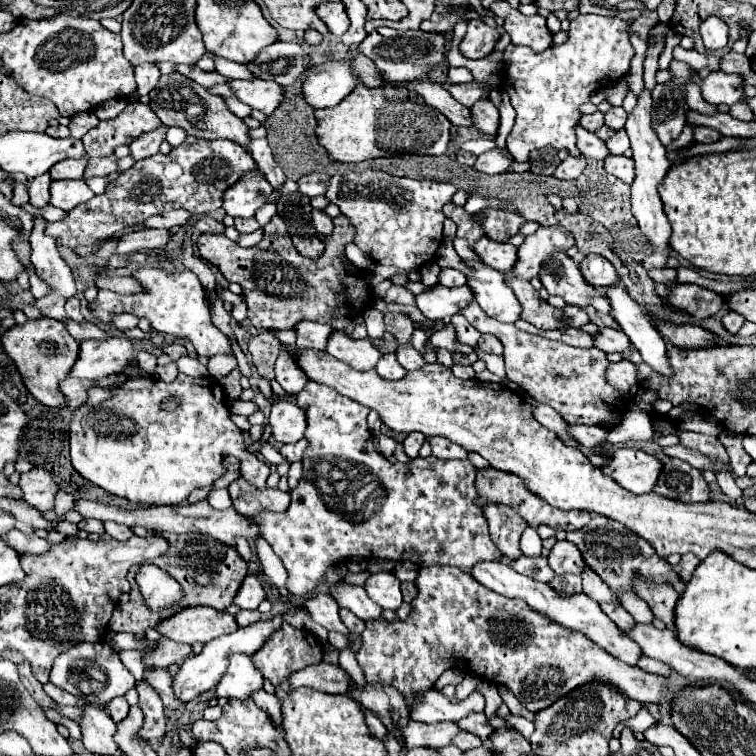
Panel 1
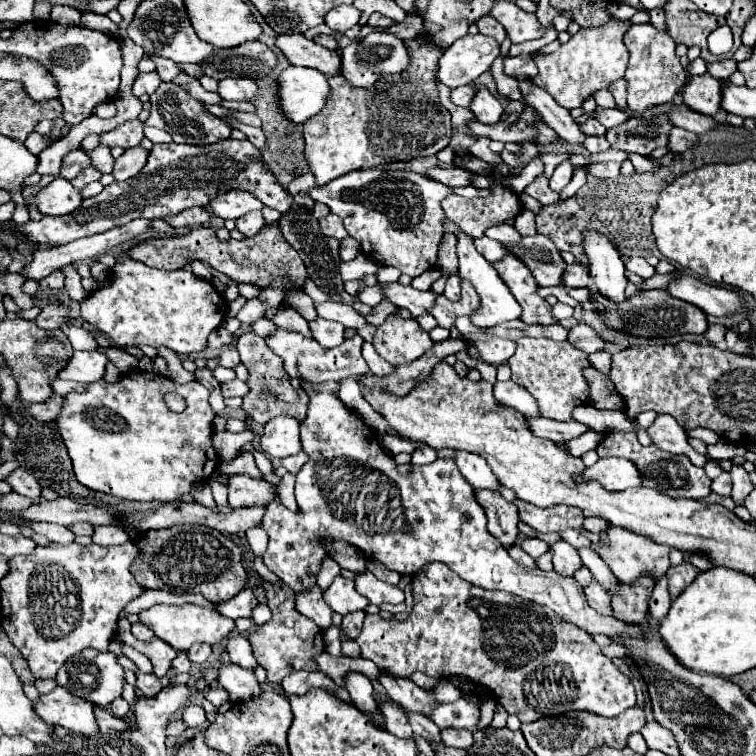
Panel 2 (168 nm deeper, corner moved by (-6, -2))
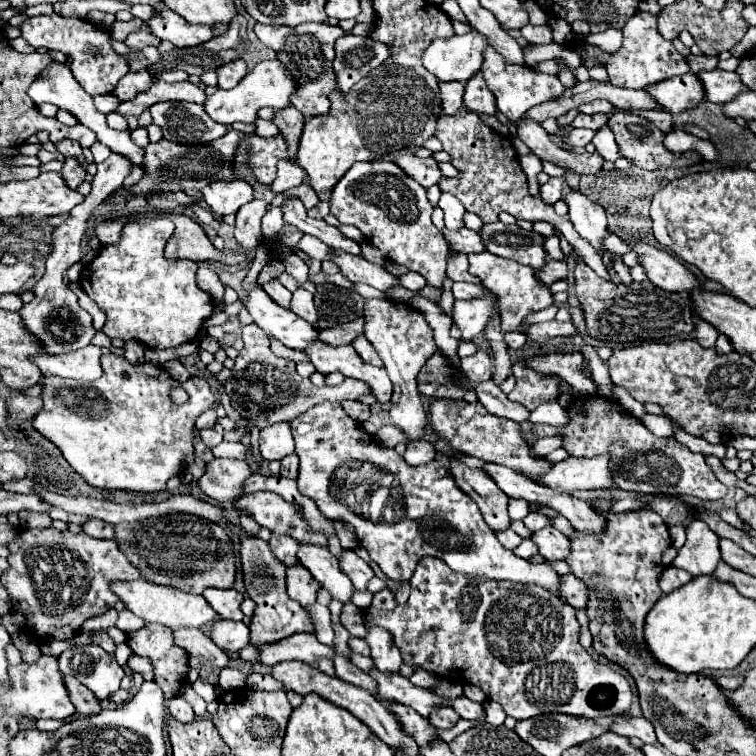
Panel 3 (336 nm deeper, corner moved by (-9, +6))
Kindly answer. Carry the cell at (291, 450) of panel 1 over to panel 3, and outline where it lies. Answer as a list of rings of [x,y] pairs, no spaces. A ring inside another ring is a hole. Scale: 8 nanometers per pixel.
[[[295,453],[283,457],[281,459],[281,475],[297,479],[297,473],[299,473],[299,457]]]

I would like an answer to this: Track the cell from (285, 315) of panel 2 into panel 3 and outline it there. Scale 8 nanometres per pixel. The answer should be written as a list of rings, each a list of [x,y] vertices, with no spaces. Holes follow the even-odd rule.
[[[277,279],[265,283],[265,285],[263,285],[263,291],[265,291],[277,305],[281,305],[281,307],[285,307],[285,309],[291,307],[291,293],[289,293]]]

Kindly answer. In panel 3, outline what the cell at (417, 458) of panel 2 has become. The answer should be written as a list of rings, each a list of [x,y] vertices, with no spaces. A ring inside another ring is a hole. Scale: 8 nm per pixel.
[[[411,441],[407,443],[407,451],[405,451],[405,461],[411,465],[423,465],[435,459],[435,447],[429,441]]]

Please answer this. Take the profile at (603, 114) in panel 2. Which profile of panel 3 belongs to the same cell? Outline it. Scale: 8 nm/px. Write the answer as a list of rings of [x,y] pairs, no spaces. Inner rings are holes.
[[[593,101],[593,103],[579,106],[578,109],[581,113],[607,113],[607,115],[611,115],[615,107],[609,101]]]

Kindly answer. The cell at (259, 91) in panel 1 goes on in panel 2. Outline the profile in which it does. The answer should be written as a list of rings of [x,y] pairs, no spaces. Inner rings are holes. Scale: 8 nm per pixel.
[[[248,77],[224,79],[218,83],[218,95],[224,101],[254,101],[258,85]]]

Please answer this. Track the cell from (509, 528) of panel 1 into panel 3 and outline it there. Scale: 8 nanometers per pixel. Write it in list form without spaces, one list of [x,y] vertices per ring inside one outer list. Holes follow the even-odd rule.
[[[451,461],[449,469],[459,489],[463,489],[479,505],[479,511],[483,513],[485,523],[493,531],[509,529],[511,525],[511,519],[507,515],[509,497],[495,485],[495,481],[491,481],[487,473],[481,473],[481,469],[469,469],[457,461]]]

